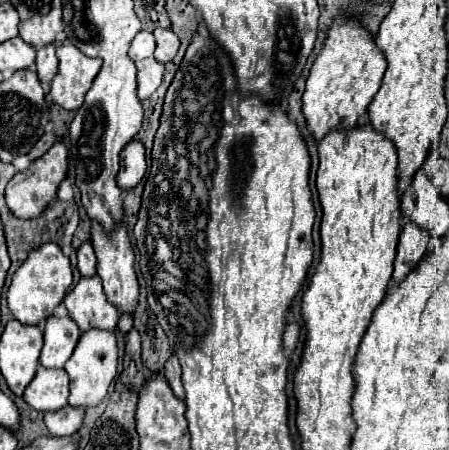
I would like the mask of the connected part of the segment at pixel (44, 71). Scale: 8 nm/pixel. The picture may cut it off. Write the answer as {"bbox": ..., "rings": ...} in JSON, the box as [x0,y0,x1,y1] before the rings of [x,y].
{"bbox":[36,45,58,83],"rings":[[[46,45],[36,53],[36,73],[44,83],[52,83],[54,75],[58,75],[58,59],[54,55],[54,45]]]}

